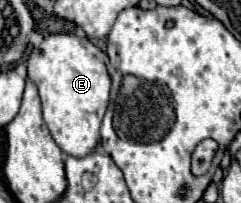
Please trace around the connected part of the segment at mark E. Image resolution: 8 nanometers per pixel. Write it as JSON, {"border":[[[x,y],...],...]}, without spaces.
{"border":[[[47,35],[27,59],[29,79],[37,85],[42,116],[63,153],[73,157],[89,155],[99,143],[99,127],[109,103],[111,77],[107,73],[103,51],[87,37]]]}

